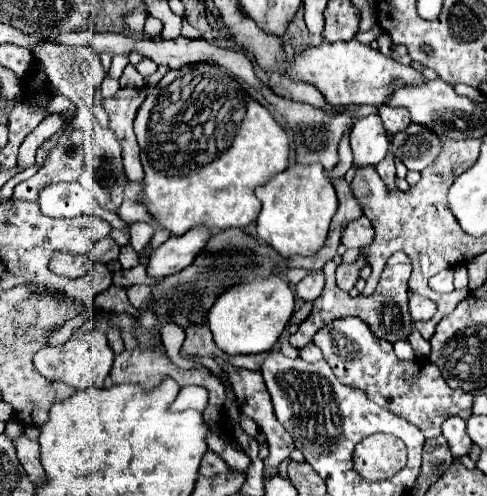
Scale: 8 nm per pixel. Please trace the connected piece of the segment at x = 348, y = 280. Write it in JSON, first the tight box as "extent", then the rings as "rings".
{"extent":[336,256,366,292],"rings":[[[360,256],[354,264],[340,264],[340,266],[336,268],[336,284],[338,284],[338,288],[350,292],[352,286],[354,286],[354,282],[358,280],[358,270],[360,270],[364,264],[366,264],[366,260],[364,260],[362,256]]]}

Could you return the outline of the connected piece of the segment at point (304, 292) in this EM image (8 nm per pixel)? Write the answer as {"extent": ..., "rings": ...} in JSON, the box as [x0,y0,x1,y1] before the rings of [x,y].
{"extent":[296,270,324,302],"rings":[[[318,270],[312,276],[306,276],[296,284],[296,294],[304,302],[314,302],[322,294],[322,288],[324,288],[324,274],[322,270]]]}

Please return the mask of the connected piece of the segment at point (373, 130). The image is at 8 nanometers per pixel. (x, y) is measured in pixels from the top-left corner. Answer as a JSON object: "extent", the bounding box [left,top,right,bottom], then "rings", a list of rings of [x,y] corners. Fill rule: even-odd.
{"extent":[350,114,388,166],"rings":[[[378,114],[358,120],[350,132],[350,148],[354,154],[354,166],[376,166],[388,154],[386,130]]]}

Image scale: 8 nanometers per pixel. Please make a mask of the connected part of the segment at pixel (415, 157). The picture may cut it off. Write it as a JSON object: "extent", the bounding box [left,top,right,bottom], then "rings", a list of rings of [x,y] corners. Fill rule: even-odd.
{"extent":[390,124,440,170],"rings":[[[410,124],[408,130],[394,134],[390,152],[398,156],[408,170],[424,170],[440,152],[440,138],[420,124]]]}

